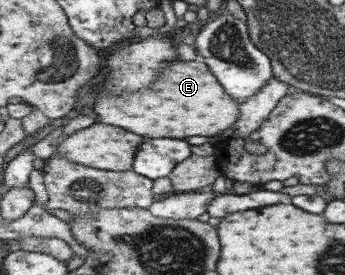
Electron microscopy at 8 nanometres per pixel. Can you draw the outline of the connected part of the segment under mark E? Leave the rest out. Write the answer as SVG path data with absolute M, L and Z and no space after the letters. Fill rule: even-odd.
M201 59L173 62L159 76L159 82L121 96L111 98L111 94L105 92L96 96L92 107L99 116L98 122L115 124L144 137L215 136L229 130L241 118L241 103L225 90L211 67Z

